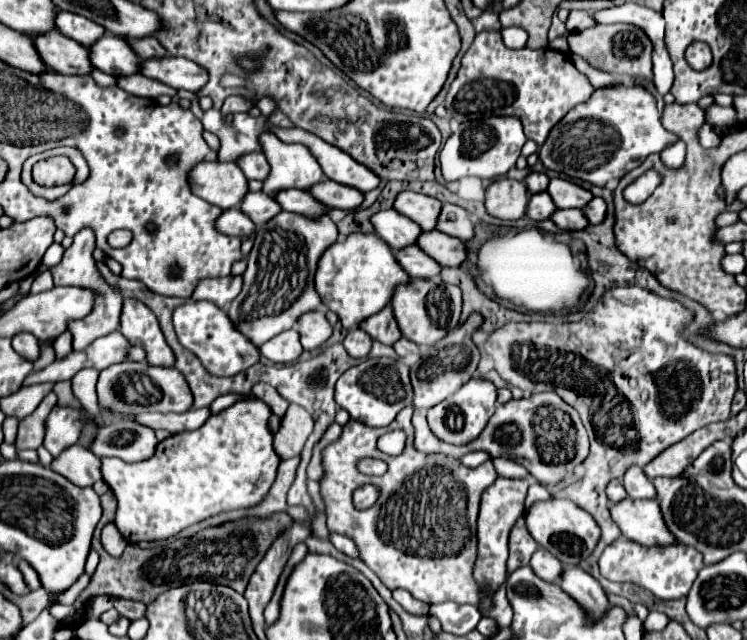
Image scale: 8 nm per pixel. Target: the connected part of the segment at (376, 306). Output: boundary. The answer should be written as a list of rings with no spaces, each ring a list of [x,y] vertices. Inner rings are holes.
[[[352,233],[344,243],[328,247],[316,271],[316,291],[324,305],[340,317],[344,329],[354,329],[372,313],[380,313],[392,301],[394,289],[406,283],[410,283],[410,275],[400,267],[390,245],[366,233]]]

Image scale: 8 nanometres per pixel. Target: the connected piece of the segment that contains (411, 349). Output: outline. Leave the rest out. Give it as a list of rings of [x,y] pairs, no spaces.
[[[400,339],[400,341],[396,341],[394,351],[398,353],[398,357],[406,357],[408,353],[420,353],[420,349],[418,349],[412,341],[408,341],[408,339]]]

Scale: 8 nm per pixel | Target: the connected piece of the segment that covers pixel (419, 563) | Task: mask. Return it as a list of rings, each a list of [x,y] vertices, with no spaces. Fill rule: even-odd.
[[[412,407],[402,409],[392,421],[392,425],[384,429],[372,429],[368,425],[362,425],[358,421],[348,421],[344,425],[342,437],[328,445],[324,449],[324,481],[322,485],[322,499],[326,503],[326,517],[328,517],[328,531],[330,533],[340,533],[350,537],[358,549],[362,561],[378,575],[378,579],[388,587],[388,589],[406,589],[410,591],[418,601],[434,605],[434,603],[444,603],[444,601],[454,601],[454,603],[470,603],[478,605],[486,597],[486,589],[476,583],[472,577],[474,573],[474,563],[476,563],[476,549],[478,549],[478,537],[476,537],[476,517],[478,517],[478,505],[480,497],[486,487],[490,487],[496,481],[496,469],[492,461],[482,463],[476,469],[464,467],[458,459],[448,459],[448,457],[436,457],[434,453],[420,453],[414,447],[414,427],[412,427]],[[394,429],[404,429],[408,435],[406,441],[406,451],[398,457],[386,455],[378,451],[376,441],[380,435],[394,431]],[[360,459],[382,459],[388,463],[388,471],[382,477],[368,477],[358,471],[358,461]],[[374,483],[382,489],[380,499],[376,501],[374,507],[366,511],[358,511],[352,505],[352,493],[356,487]]]

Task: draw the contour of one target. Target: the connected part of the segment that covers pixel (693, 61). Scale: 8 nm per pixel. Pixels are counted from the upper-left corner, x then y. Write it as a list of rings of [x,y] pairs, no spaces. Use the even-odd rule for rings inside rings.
[[[702,41],[692,43],[686,49],[686,61],[696,71],[702,71],[702,69],[710,67],[710,63],[712,63],[712,51],[710,51],[708,43],[702,43]]]

